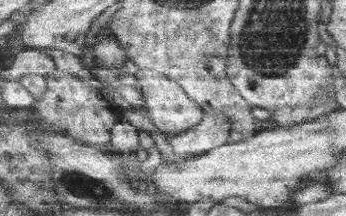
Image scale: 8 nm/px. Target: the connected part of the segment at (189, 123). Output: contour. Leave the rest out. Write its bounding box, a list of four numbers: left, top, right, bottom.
[134,67,206,135]

